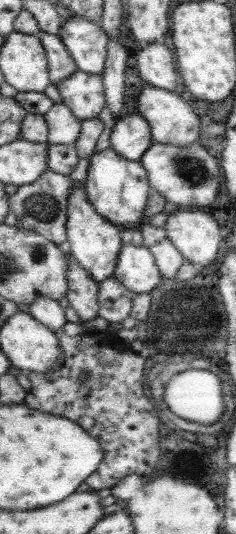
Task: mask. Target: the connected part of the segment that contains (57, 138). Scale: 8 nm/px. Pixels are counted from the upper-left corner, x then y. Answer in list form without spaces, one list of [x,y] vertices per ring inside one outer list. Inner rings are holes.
[[[54,104],[43,117],[48,125],[48,143],[66,145],[78,139],[81,133],[81,121],[70,111],[67,105]]]

